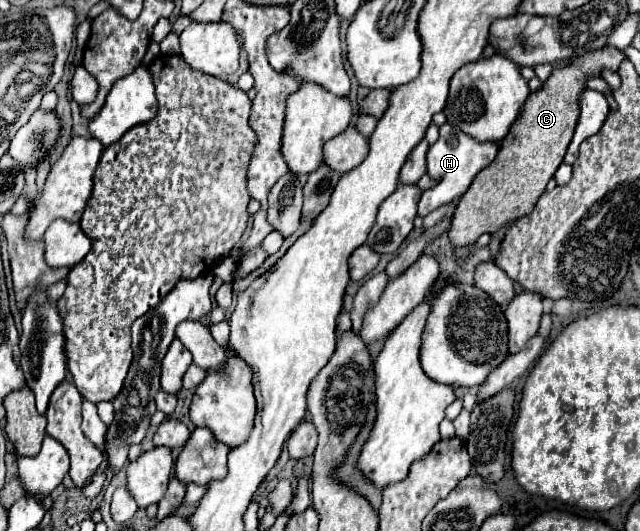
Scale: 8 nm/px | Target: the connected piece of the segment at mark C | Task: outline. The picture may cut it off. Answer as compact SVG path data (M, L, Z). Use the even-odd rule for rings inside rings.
M606 46L602 50L576 58L572 66L566 66L562 70L556 66L544 88L530 94L524 104L522 116L512 124L508 136L502 140L496 160L474 178L472 186L458 202L452 226L448 230L448 238L454 246L474 244L480 234L492 234L502 226L512 224L514 220L532 212L540 194L546 190L548 180L562 164L566 148L572 140L580 112L578 96L586 88L584 78L600 76L604 68L618 70L622 60L622 50Z

